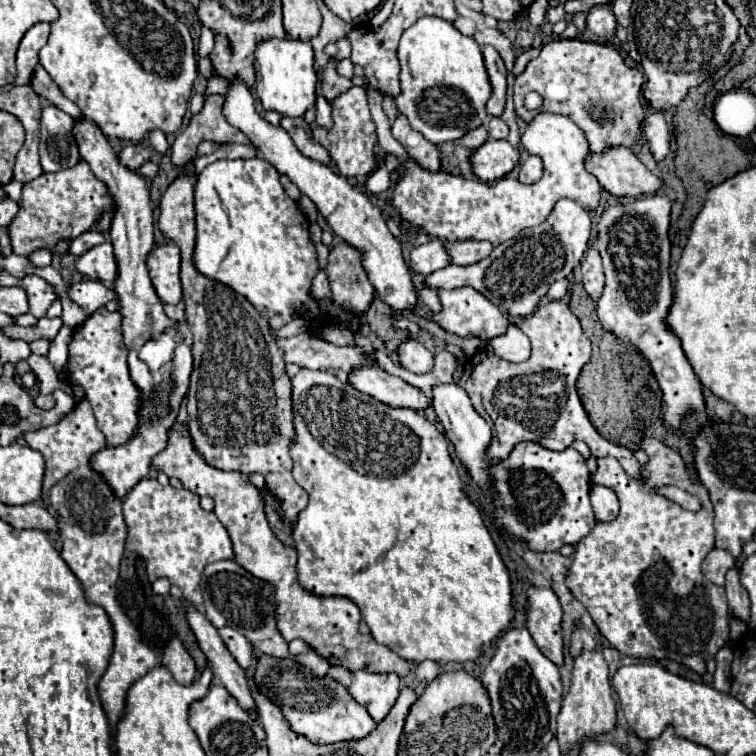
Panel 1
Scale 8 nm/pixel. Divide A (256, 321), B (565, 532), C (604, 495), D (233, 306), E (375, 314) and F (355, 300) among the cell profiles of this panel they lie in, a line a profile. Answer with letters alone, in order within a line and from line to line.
A D
B
C
E
F

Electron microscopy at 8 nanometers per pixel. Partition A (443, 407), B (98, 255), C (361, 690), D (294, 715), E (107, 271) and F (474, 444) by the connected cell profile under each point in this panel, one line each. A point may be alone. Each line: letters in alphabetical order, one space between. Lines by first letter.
A F
B E
C
D

